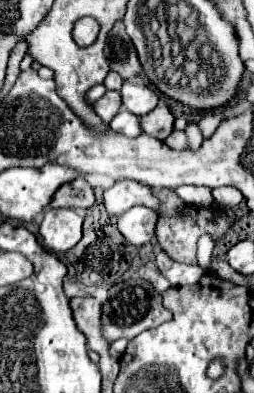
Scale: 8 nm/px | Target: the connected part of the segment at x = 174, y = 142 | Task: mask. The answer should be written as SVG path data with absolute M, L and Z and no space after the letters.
M172 131L172 133L166 137L166 145L168 145L170 149L176 149L176 151L188 149L186 133L184 133L184 131Z

